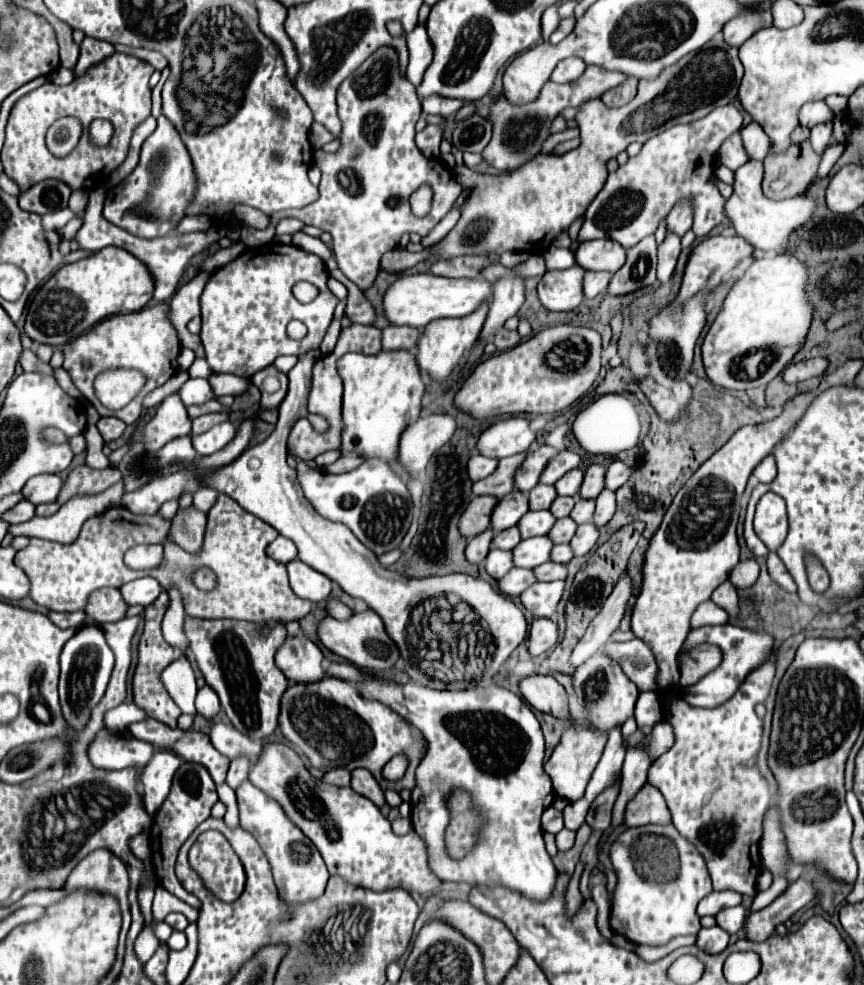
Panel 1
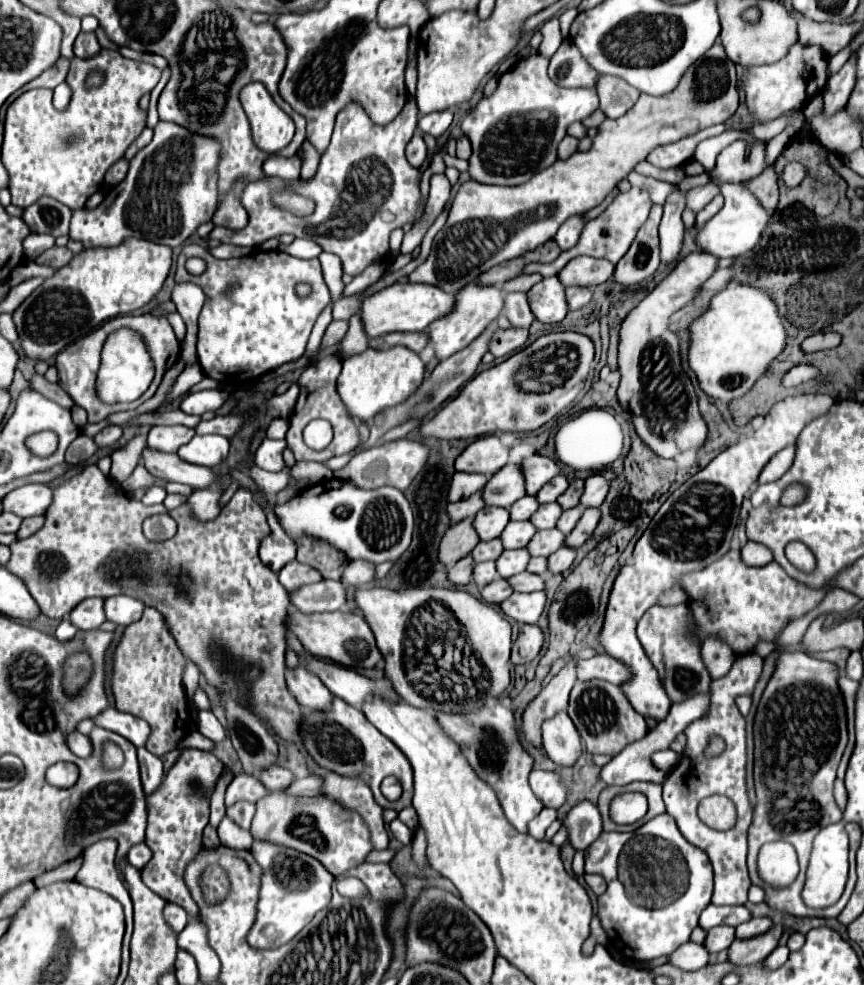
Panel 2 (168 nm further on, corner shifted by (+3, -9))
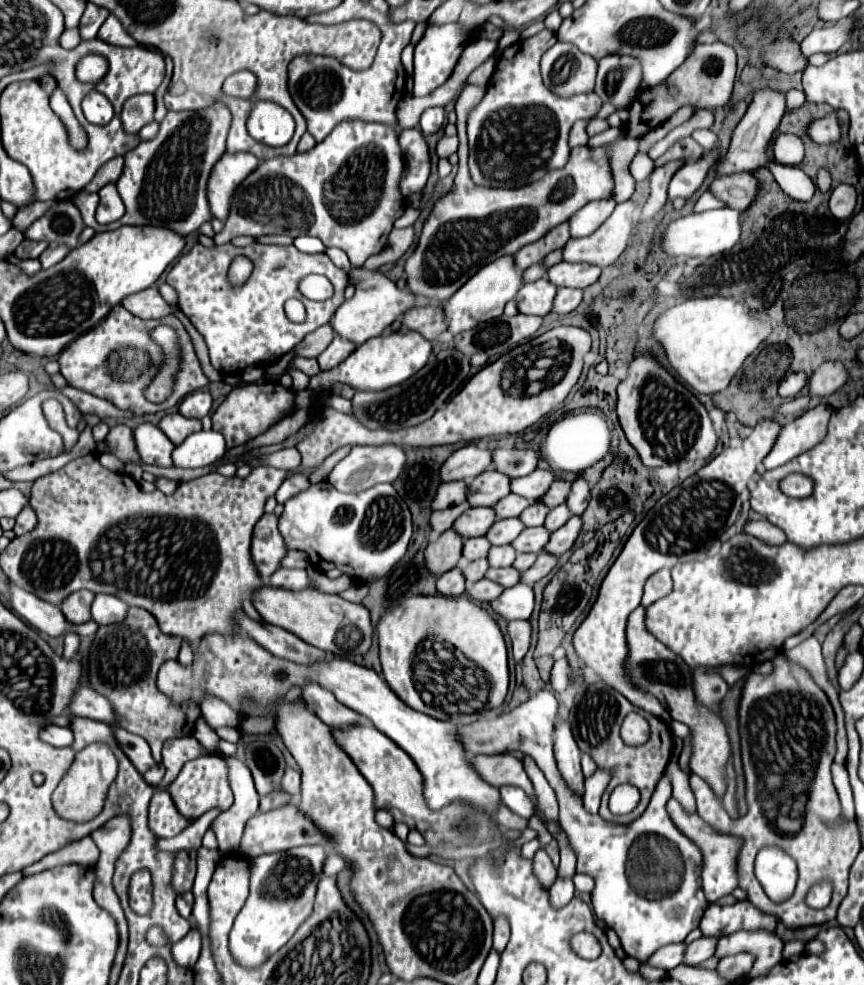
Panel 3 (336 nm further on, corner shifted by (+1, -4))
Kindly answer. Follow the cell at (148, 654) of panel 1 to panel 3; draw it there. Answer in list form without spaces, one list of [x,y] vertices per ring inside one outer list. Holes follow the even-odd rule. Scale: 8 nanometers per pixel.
[[[130,607],[128,617],[122,623],[98,629],[90,651],[92,687],[112,703],[118,715],[118,727],[124,727],[148,741],[158,763],[162,761],[160,751],[164,741],[194,733],[194,723],[200,717],[196,703],[174,703],[156,687],[156,673],[160,665],[168,659],[176,659],[180,645],[182,639],[164,635],[160,631],[152,613],[144,611],[142,607]]]

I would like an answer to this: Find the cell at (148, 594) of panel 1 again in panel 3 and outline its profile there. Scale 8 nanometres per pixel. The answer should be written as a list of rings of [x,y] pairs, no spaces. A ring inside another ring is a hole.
[[[96,595],[92,603],[92,619],[98,625],[118,623],[120,619],[124,619],[126,613],[128,613],[128,605],[122,599],[116,599],[114,595]]]

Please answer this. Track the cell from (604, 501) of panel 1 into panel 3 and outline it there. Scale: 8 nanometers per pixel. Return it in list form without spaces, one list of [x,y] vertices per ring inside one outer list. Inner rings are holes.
[[[574,515],[564,527],[560,527],[558,531],[552,533],[552,537],[550,537],[550,541],[548,541],[544,551],[554,553],[554,555],[562,555],[562,553],[570,551],[574,541],[578,539],[580,531],[582,531],[582,519],[578,515]]]

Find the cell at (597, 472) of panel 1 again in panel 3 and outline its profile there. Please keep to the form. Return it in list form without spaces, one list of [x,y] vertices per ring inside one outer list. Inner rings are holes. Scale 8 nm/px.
[[[556,479],[552,483],[552,487],[548,489],[548,493],[540,499],[542,503],[546,503],[548,507],[556,507],[556,505],[562,505],[564,499],[568,499],[568,491],[570,491],[572,483],[570,481],[562,481],[562,479]]]

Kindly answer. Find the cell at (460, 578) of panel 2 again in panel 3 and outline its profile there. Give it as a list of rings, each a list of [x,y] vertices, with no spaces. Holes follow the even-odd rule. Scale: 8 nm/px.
[[[454,567],[448,573],[444,573],[442,577],[438,577],[436,587],[438,587],[438,593],[442,595],[450,595],[450,597],[462,595],[466,589],[464,589],[464,575],[460,567]]]

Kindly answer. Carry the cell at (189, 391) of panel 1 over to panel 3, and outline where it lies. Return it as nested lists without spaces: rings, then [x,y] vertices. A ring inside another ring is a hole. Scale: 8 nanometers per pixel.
[[[200,389],[200,391],[192,391],[192,395],[186,395],[178,405],[178,411],[184,417],[202,419],[204,415],[210,413],[210,407],[212,407],[212,395],[206,389]]]

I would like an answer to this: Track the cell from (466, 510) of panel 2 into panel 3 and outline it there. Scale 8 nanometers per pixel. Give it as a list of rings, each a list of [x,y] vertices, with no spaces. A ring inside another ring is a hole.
[[[468,501],[456,505],[456,507],[448,507],[448,509],[442,509],[442,511],[434,511],[432,517],[430,517],[430,525],[432,525],[434,535],[440,535],[440,533],[444,533],[446,529],[450,529],[450,527],[454,525],[454,521],[456,521],[466,509],[470,509],[470,503],[468,503]]]

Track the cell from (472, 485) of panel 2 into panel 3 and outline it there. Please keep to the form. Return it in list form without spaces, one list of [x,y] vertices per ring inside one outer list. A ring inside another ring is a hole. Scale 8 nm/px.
[[[448,481],[448,483],[442,483],[438,487],[438,493],[432,501],[432,509],[446,509],[446,507],[452,507],[452,505],[458,505],[466,499],[466,481]]]

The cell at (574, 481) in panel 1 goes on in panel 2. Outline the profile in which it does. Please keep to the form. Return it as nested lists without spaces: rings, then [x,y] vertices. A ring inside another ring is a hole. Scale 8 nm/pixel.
[[[554,476],[550,482],[546,482],[538,492],[536,492],[536,500],[540,504],[548,504],[548,502],[554,502],[564,490],[568,488],[568,478],[566,476]]]

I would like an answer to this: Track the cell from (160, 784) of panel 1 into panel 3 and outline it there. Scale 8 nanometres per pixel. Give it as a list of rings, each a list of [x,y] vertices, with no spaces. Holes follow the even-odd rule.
[[[118,727],[118,729],[116,729],[116,739],[118,739],[120,747],[124,749],[124,753],[130,757],[130,761],[134,763],[134,767],[136,767],[140,773],[144,773],[144,771],[148,771],[150,767],[156,765],[156,761],[152,759],[152,751],[150,751],[148,743],[146,743],[142,737],[132,735],[130,731]]]

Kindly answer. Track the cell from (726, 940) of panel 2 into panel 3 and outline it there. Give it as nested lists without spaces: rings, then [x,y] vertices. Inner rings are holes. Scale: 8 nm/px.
[[[700,937],[700,939],[696,939],[686,949],[686,963],[688,965],[704,963],[706,959],[710,959],[714,955],[716,943],[718,943],[718,937]]]

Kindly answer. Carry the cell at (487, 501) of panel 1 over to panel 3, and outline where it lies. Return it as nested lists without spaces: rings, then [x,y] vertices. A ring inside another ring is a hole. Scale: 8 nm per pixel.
[[[454,529],[444,531],[444,535],[440,535],[436,541],[432,541],[426,547],[426,565],[428,565],[428,569],[436,577],[450,571],[452,567],[456,567],[458,559],[462,557],[462,547],[464,547],[464,539],[458,531],[454,531]]]

